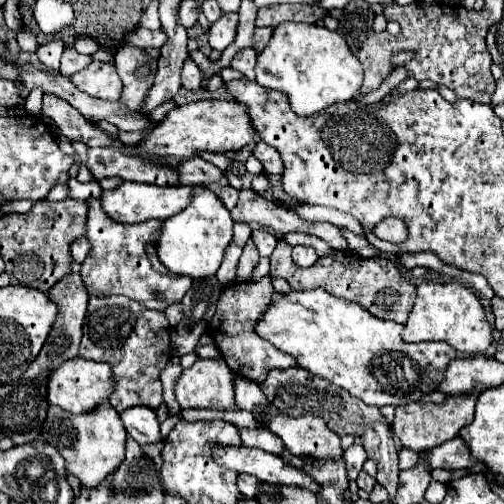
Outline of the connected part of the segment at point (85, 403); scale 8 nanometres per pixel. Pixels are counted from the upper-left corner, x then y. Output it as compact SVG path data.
M77 357L77 359L69 359L67 363L51 371L47 383L47 401L71 413L85 413L85 411L93 411L99 403L109 399L111 391L113 391L111 367L107 363L97 363Z

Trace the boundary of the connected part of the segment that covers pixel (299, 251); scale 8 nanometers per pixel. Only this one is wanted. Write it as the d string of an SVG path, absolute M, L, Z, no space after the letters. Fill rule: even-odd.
M311 245L293 247L293 261L295 261L299 267L311 267L317 259L319 259L319 255L315 253L315 249L313 249Z

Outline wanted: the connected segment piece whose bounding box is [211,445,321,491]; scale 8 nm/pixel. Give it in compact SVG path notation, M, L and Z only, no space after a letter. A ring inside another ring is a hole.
M211 447L215 463L221 467L233 469L237 473L249 473L263 483L269 485L289 485L289 487L303 487L311 491L319 491L319 483L309 477L303 469L295 469L293 465L285 463L279 455L267 453L263 449L249 449L249 447Z

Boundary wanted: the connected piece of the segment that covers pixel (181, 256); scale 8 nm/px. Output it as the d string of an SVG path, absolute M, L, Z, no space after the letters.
M193 187L193 197L189 207L163 221L163 229L155 247L157 247L159 261L171 273L189 275L197 279L197 277L209 277L217 273L223 261L225 247L229 245L231 239L233 239L233 221L229 209L209 189Z

